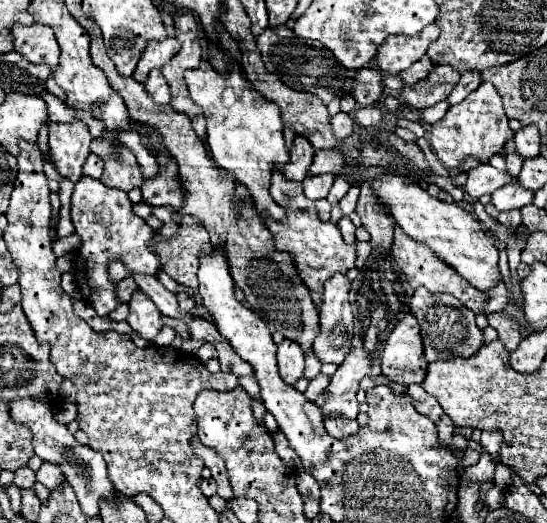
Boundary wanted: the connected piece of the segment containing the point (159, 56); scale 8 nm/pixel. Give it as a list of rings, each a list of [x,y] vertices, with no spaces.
[[[166,37],[162,41],[150,41],[138,61],[138,67],[136,71],[132,73],[132,77],[138,81],[138,83],[144,83],[150,69],[162,69],[174,55],[176,51],[180,49],[180,41],[174,39],[174,37]]]

